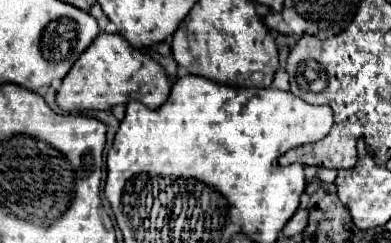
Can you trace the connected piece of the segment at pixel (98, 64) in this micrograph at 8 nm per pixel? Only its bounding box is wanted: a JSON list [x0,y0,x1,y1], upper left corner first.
[56,32,170,112]

